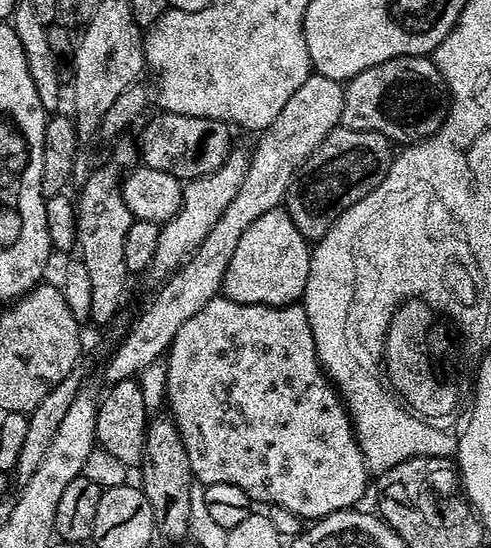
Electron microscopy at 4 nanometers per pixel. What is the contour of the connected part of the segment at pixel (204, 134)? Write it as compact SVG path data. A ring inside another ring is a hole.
M162 112L155 120L148 121L142 132L141 163L152 170L164 170L164 174L172 174L179 182L207 176L230 156L230 131L231 125L225 120Z

